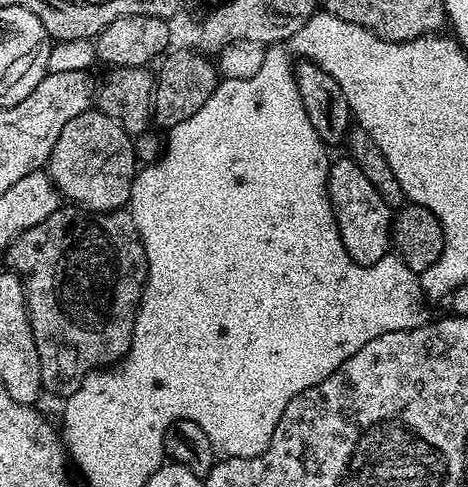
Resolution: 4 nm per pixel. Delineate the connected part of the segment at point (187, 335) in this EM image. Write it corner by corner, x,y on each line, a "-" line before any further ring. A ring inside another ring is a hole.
283,44
272,45
255,76
245,80
223,78
193,116
169,130
165,149
158,159
144,165
132,180
129,213
147,253
147,286
143,290
139,315
135,317
131,347
127,357
118,364
88,374
81,388
62,403
61,422
63,434
69,430
107,430
107,438
127,438
127,466
164,465
163,437
167,429
182,418
205,428
205,436
209,436
209,444
213,444
216,455
223,458
257,456
271,443
277,420
281,420
281,412
285,412
293,396
305,392
305,388
313,388
313,384
321,384
325,376
365,348
369,340
377,340
377,336
385,336
385,332
401,332
424,325
423,287
406,264
384,260
372,266
362,266
345,252
327,195
329,150
317,136
313,124
309,124
309,116
305,116
295,83
293,57
285,47

